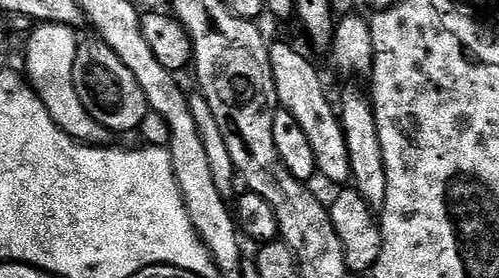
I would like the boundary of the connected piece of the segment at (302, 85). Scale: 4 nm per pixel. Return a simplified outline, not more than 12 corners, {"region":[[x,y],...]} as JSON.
{"region":[[287,43],[269,61],[293,113],[331,183],[351,178],[349,149],[319,71]]}

